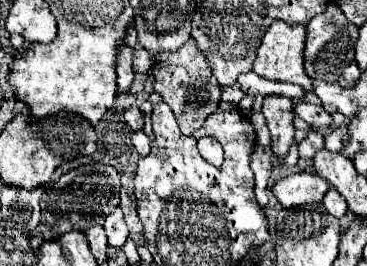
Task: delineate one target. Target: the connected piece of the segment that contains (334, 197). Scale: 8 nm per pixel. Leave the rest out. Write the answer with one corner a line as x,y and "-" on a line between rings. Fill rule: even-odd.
330,188
322,200
322,204
326,206
326,210
336,216
336,218
342,218
346,212
348,212
348,206
346,206
346,200
342,200
340,192
336,188

